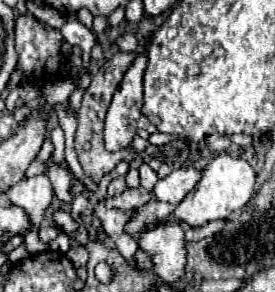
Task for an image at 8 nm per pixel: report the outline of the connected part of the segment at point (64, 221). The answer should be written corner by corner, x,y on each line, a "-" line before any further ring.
57,211
57,213
53,215
53,219
55,219
57,227
59,227
61,231
65,231
65,233
71,233
71,231
77,229
77,223
75,223
73,217
71,217
69,213
65,213
65,211

